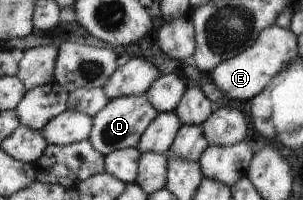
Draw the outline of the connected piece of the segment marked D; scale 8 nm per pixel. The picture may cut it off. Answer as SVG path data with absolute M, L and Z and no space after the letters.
M135 95L109 100L102 113L96 117L94 131L91 135L92 143L104 155L124 148L137 148L140 145L142 134L148 129L158 110L150 103L149 96Z

